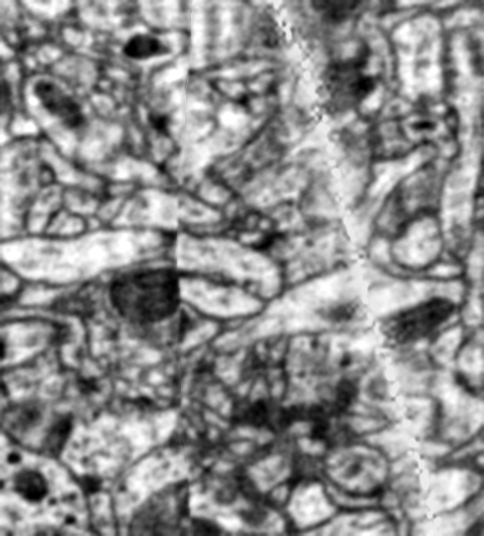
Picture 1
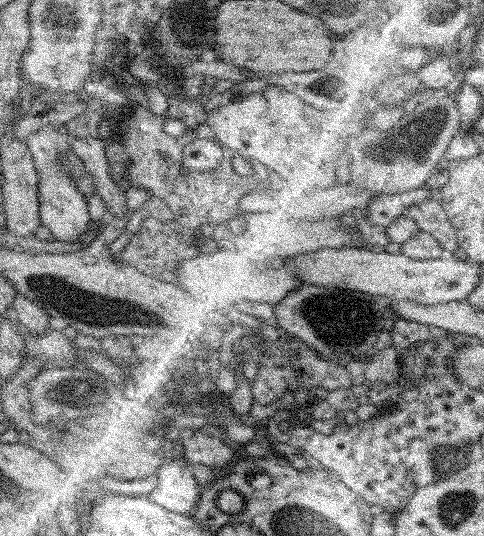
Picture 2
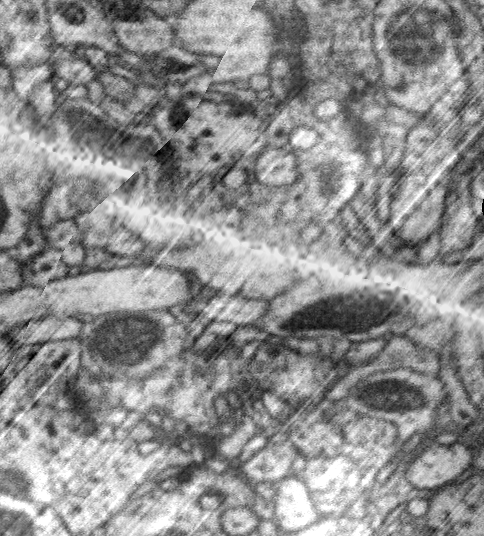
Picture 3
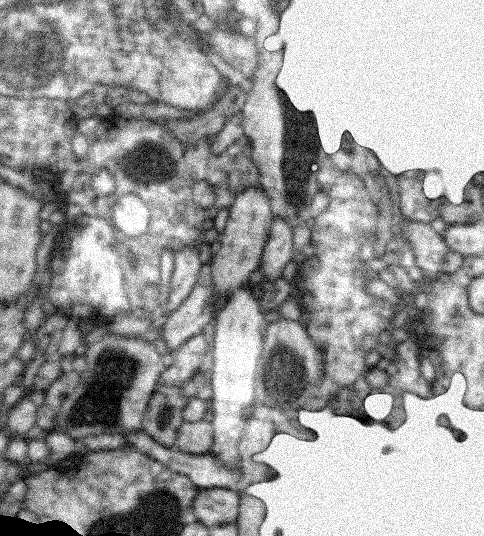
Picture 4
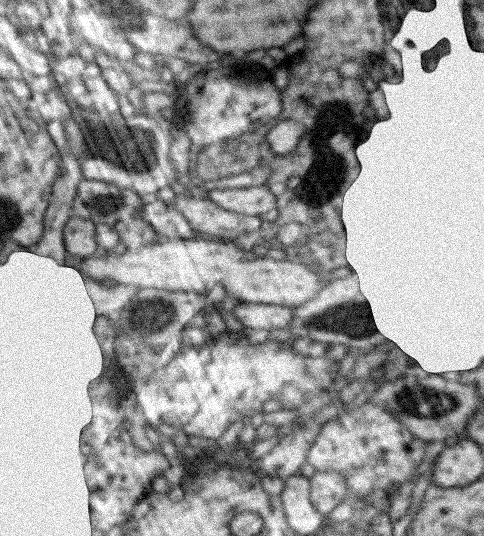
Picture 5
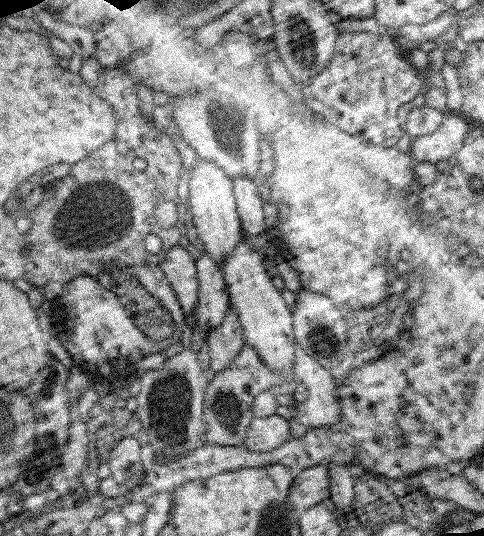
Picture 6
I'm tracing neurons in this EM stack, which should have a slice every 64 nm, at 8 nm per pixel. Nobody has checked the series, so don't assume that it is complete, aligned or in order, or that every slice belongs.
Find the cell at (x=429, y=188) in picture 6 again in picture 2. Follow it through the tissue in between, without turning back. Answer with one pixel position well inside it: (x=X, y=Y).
(x=323, y=529)

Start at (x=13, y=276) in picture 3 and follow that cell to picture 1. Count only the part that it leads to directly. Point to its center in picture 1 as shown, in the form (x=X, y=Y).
(x=1, y=285)

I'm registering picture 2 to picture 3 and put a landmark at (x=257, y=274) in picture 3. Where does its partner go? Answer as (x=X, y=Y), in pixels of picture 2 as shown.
(x=204, y=277)

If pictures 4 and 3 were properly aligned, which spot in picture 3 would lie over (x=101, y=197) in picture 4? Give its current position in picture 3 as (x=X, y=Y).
(x=286, y=136)

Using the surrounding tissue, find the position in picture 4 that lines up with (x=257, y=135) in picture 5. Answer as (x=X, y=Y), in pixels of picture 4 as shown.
(x=126, y=244)

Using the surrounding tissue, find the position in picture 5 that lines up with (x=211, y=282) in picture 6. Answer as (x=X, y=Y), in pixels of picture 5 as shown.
(x=239, y=227)

